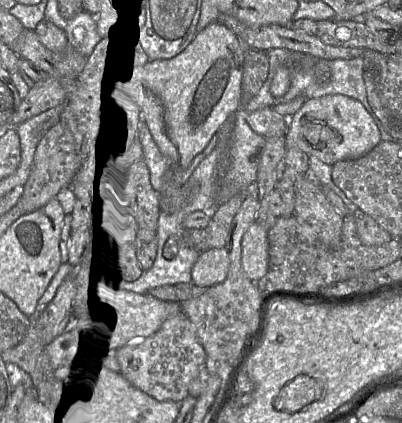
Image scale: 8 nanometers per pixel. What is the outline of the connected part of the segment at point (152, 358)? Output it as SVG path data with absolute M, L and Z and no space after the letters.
M181 312L164 321L158 331L136 343L122 345L115 349L116 364L120 374L134 387L158 401L171 400L181 403L188 393L188 386L198 375L199 369L206 362L206 353L195 332L195 327Z

